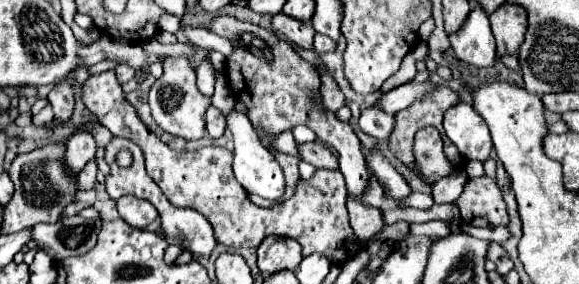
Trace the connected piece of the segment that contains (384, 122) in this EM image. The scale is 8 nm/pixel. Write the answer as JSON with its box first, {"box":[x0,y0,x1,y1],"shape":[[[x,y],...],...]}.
{"box":[359,107,395,139],"shape":[[[377,107],[365,109],[359,117],[359,129],[367,135],[377,137],[377,139],[387,139],[387,135],[391,133],[393,123],[395,123],[393,117],[379,111]]]}

